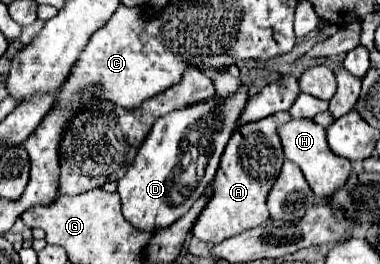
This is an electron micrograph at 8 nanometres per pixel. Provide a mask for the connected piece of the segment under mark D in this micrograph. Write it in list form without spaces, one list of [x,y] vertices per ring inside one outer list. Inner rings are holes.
[[[241,86],[241,90],[237,94],[233,94],[231,100],[227,102],[219,102],[217,100],[217,94],[213,98],[207,98],[207,100],[201,100],[201,102],[195,102],[195,104],[187,104],[187,106],[181,106],[179,110],[173,110],[161,118],[155,120],[155,124],[151,126],[151,132],[147,134],[145,142],[141,144],[133,164],[129,166],[127,174],[117,182],[119,188],[117,192],[121,194],[121,202],[123,202],[123,216],[127,218],[127,222],[131,222],[133,226],[137,226],[139,230],[161,230],[161,228],[167,228],[171,226],[175,220],[179,220],[183,214],[187,214],[187,210],[193,206],[195,200],[199,200],[207,188],[207,184],[213,180],[215,172],[217,172],[217,160],[223,152],[225,146],[221,146],[221,142],[225,142],[229,136],[223,136],[219,134],[223,128],[219,124],[219,110],[223,114],[225,106],[229,108],[229,102],[231,106],[235,108],[237,100],[239,100],[239,94],[243,96],[243,102],[247,98],[247,86]],[[193,128],[217,128],[217,132],[213,130],[213,152],[209,156],[209,162],[207,162],[207,168],[205,168],[205,174],[201,176],[201,180],[197,184],[177,184],[177,170],[179,170],[179,144],[183,140],[183,136],[193,130]]]

